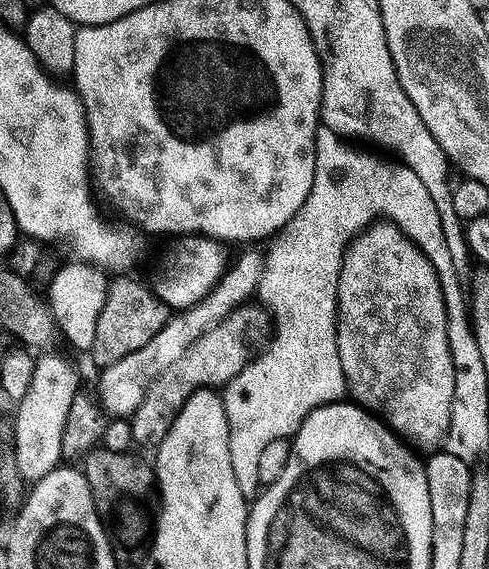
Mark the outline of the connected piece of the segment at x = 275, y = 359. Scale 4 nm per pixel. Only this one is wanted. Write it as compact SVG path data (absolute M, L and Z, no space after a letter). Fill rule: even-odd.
M316 133L316 169L312 189L304 205L300 205L296 217L292 217L290 226L278 232L269 244L270 252L265 252L264 255L264 266L256 295L257 298L262 298L261 306L269 316L274 317L274 336L255 359L253 356L246 367L232 377L225 385L222 395L222 404L228 417L232 473L236 475L236 485L240 485L240 493L247 497L259 494L258 462L261 461L262 454L277 439L282 439L285 435L286 438L293 436L310 411L329 403L337 403L347 394L346 381L340 377L338 366L338 274L342 268L342 252L365 227L378 220L389 221L398 226L425 253L432 269L436 269L442 286L448 334L451 337L469 336L472 331L464 283L458 278L452 265L452 253L448 253L448 241L444 241L444 229L440 225L440 213L436 209L436 201L432 201L432 193L424 189L424 181L420 181L420 177L416 177L416 173L412 173L412 169L408 169L403 163L391 161L381 154L369 155L361 149L366 150L347 141L343 136L339 135L334 139L334 143L330 143L326 135Z

